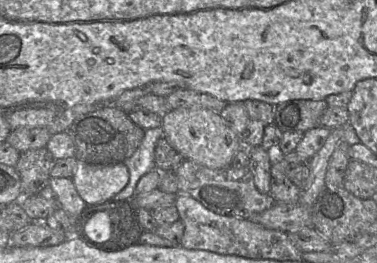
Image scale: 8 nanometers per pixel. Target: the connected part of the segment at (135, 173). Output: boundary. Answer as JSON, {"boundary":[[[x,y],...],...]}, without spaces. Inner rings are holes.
{"boundary":[[[162,126],[145,130],[141,145],[136,152],[123,163],[129,170],[130,180],[127,186],[110,200],[133,199],[140,178],[155,169],[154,153],[157,142],[163,138]]]}

